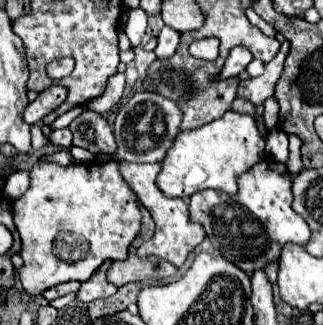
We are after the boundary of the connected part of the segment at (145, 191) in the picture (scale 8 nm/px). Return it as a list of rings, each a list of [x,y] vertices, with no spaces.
[[[118,162],[122,178],[128,182],[128,186],[136,192],[138,200],[142,202],[142,206],[152,214],[154,224],[156,224],[156,232],[152,236],[152,244],[142,244],[138,248],[138,256],[158,256],[162,260],[168,260],[176,266],[182,266],[188,252],[194,250],[206,236],[202,224],[192,222],[190,220],[190,210],[188,210],[188,202],[178,198],[166,198],[158,188],[156,188],[156,174],[160,172],[160,164],[132,164],[132,162]]]

